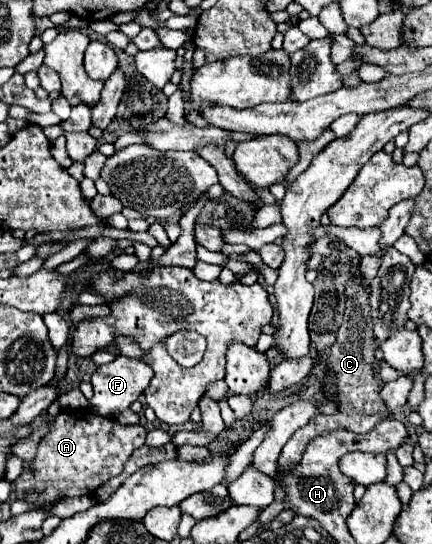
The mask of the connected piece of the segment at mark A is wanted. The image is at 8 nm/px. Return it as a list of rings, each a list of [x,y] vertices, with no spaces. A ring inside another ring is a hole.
[[[89,409],[61,411],[49,435],[41,439],[37,457],[31,463],[25,463],[23,473],[17,477],[17,497],[43,507],[45,501],[57,503],[67,497],[89,495],[123,471],[129,455],[145,443],[145,435],[147,431],[139,423],[121,425],[115,419],[93,415]],[[27,491],[29,495],[25,495]]]

